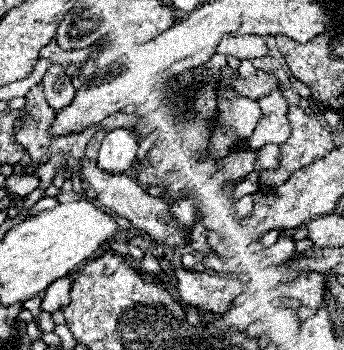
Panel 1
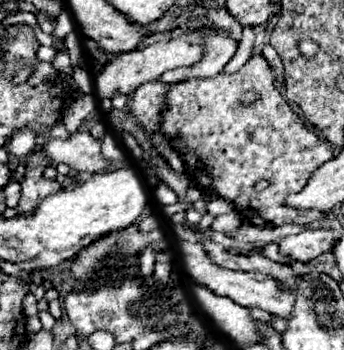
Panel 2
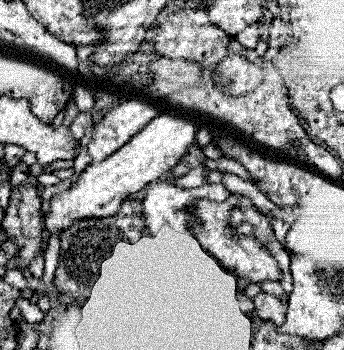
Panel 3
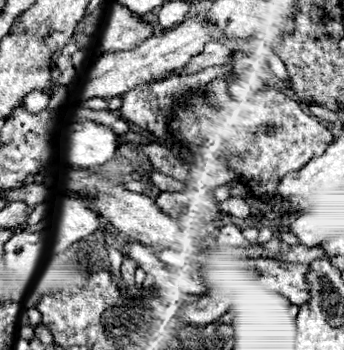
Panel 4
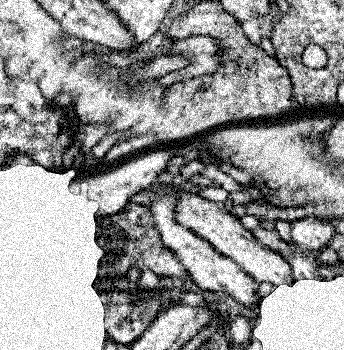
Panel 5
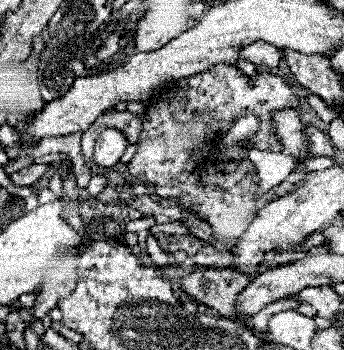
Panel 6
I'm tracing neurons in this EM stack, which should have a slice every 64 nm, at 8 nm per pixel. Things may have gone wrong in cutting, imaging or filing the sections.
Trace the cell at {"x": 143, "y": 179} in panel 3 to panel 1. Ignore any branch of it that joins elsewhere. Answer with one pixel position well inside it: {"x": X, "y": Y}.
{"x": 35, "y": 253}

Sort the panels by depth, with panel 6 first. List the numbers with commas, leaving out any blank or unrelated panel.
6, 1, 4, 2, 5, 3

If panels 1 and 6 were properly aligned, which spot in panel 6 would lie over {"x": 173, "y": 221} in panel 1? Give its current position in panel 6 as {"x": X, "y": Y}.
{"x": 168, "y": 214}

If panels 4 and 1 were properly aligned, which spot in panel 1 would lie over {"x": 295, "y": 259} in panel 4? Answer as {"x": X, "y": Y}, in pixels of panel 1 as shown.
{"x": 301, "y": 262}

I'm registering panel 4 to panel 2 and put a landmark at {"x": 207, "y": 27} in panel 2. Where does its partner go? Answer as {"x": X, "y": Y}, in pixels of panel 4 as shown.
{"x": 193, "y": 29}

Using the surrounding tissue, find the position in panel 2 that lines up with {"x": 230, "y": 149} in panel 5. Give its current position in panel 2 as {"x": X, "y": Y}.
{"x": 206, "y": 177}

